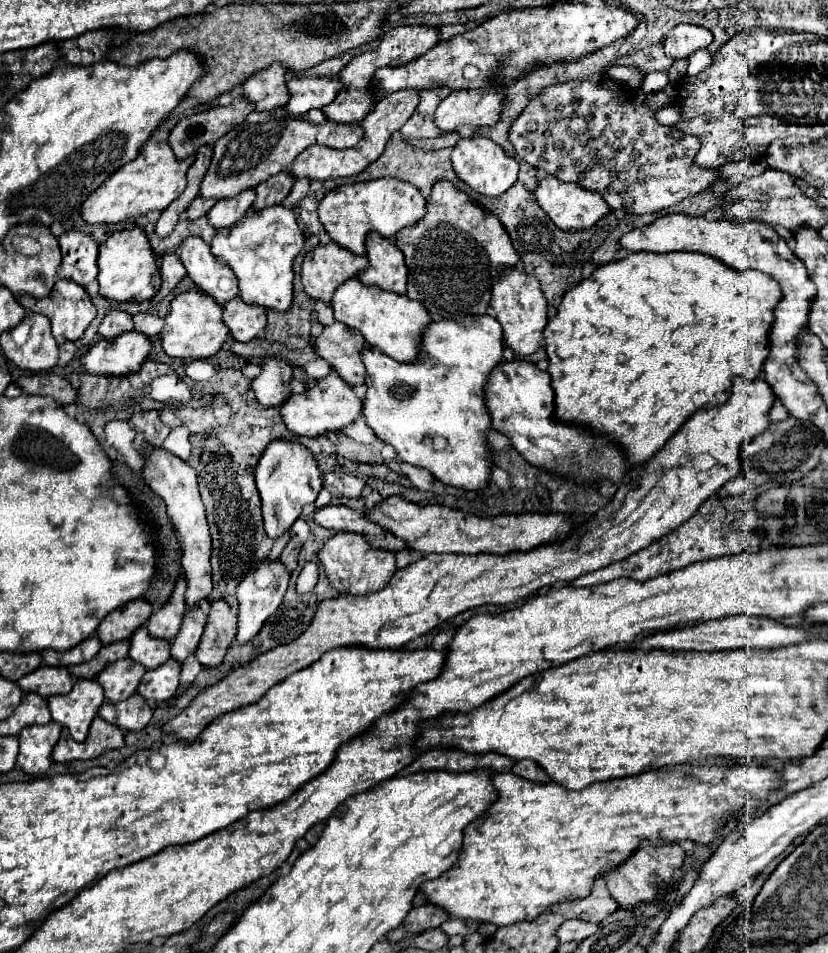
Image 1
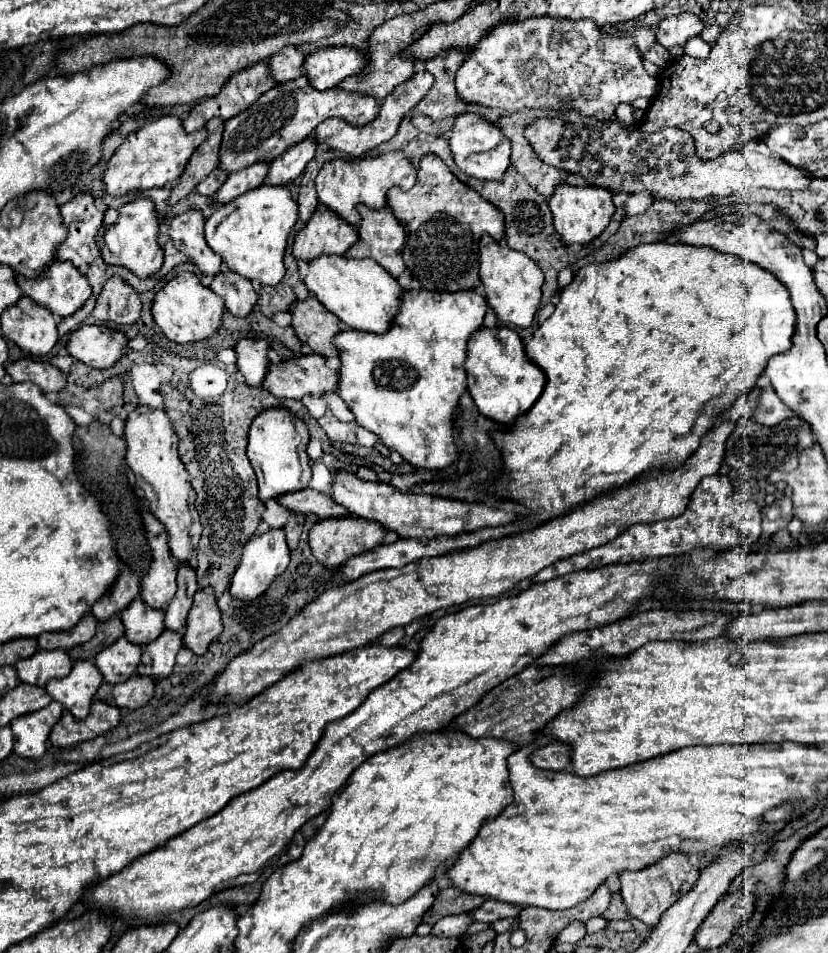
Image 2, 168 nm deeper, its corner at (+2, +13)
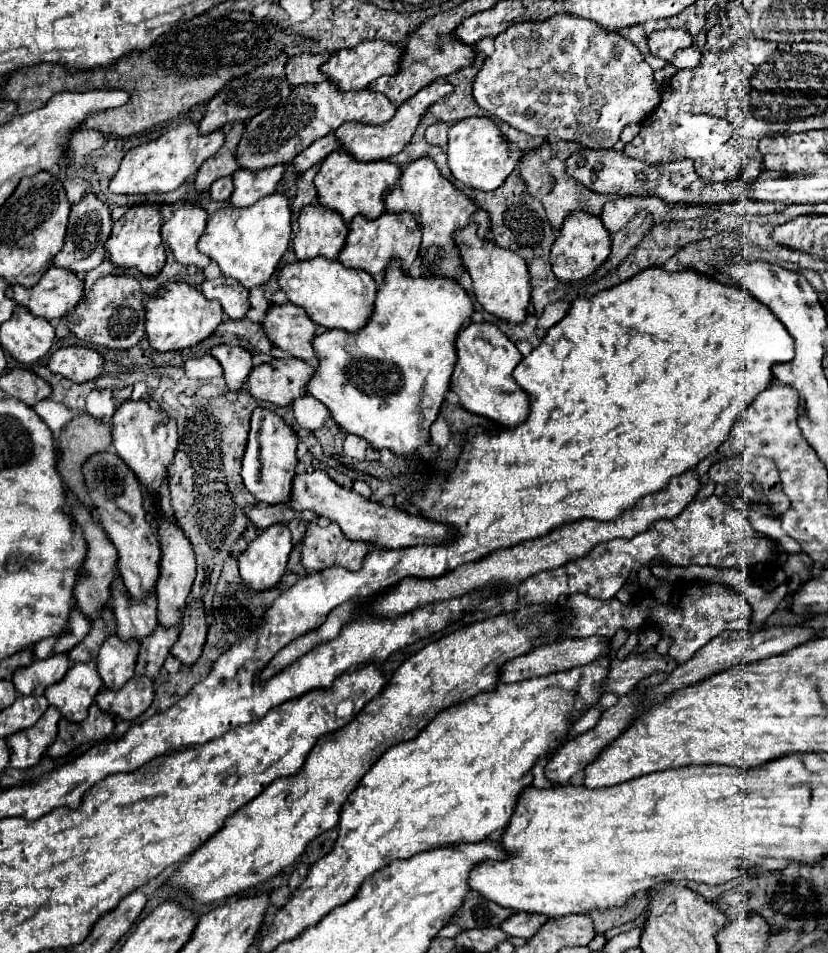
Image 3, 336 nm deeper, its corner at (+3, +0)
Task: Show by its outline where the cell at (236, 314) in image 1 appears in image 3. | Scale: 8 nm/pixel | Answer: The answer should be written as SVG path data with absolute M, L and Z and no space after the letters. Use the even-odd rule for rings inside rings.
M220 275L218 279L212 279L212 281L204 281L202 293L206 299L220 301L224 313L230 319L242 319L250 309L248 291L244 287L240 287L240 283L236 283L234 279L228 279L224 275Z

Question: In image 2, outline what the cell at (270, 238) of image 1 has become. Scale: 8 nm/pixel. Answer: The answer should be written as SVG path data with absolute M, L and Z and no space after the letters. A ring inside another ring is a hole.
M263 184L251 192L241 194L229 204L219 206L205 222L205 240L217 254L221 254L231 272L267 286L275 286L285 276L283 252L295 222L297 204L291 198L291 190L287 186Z

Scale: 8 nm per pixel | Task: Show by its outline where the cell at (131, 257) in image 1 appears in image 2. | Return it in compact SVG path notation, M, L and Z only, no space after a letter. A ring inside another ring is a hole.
M137 196L135 200L123 204L119 208L119 220L107 228L103 236L101 256L107 264L117 264L133 270L137 276L147 278L155 274L163 264L163 248L157 242L159 238L159 214L155 204L149 198Z

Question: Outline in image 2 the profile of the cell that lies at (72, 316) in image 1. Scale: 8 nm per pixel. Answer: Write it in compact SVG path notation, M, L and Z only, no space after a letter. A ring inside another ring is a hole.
M55 260L41 276L27 280L17 274L15 280L25 296L33 298L41 306L47 306L61 318L77 312L91 296L87 278L71 262Z

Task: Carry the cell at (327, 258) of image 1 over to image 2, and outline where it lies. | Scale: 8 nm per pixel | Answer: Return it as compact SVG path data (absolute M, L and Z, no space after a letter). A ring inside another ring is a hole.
M315 210L303 230L297 232L293 256L313 260L323 254L345 254L359 240L357 228L339 218L333 210Z

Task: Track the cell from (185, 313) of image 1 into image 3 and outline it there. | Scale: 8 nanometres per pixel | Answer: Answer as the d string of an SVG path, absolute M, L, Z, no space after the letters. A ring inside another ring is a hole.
M170 283L160 295L154 295L146 305L146 333L148 341L158 351L176 351L198 345L210 337L222 321L222 307L208 301L196 287L188 283Z

